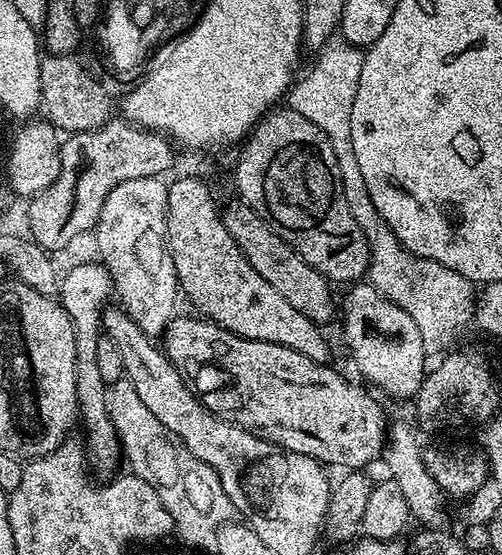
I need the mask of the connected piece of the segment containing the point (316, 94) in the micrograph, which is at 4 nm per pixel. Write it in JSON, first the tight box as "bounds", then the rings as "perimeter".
{"bounds":[286,36,478,355],"perimeter":[[[332,36],[315,54],[316,62],[308,78],[293,84],[287,94],[286,105],[306,115],[318,131],[323,131],[326,139],[330,139],[330,147],[334,147],[334,155],[338,155],[338,171],[342,171],[342,191],[346,191],[346,203],[350,203],[350,211],[354,219],[358,219],[358,227],[362,227],[370,247],[372,261],[368,265],[367,280],[386,299],[402,307],[410,319],[414,319],[422,335],[425,354],[440,355],[451,350],[455,346],[452,344],[456,336],[468,324],[473,324],[478,310],[478,289],[470,279],[458,275],[458,271],[450,271],[450,267],[442,267],[442,263],[434,263],[425,257],[415,257],[410,250],[402,247],[382,215],[378,215],[378,207],[374,207],[370,191],[366,191],[366,179],[362,179],[358,159],[354,159],[354,143],[350,139],[350,111],[354,107],[354,95],[358,95],[358,79],[362,79],[364,54],[361,46],[352,45],[343,36]]]}

